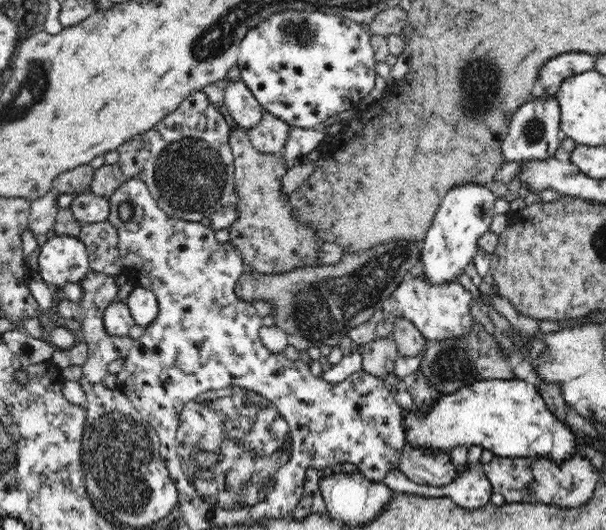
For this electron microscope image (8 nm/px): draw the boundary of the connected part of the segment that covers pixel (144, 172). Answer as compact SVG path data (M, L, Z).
M195 91L193 94L186 96L179 104L174 108L164 119L161 119L153 128L145 131L143 134L136 134L132 139L126 141L118 147L117 151L120 153L120 160L117 165L120 166L122 173L126 178L138 176L146 182L150 193L154 196L154 199L158 202L158 205L169 215L170 219L183 219L190 220L191 222L200 222L204 217L210 217L213 213L220 211L226 204L236 201L234 197L234 189L237 185L235 182L235 160L229 146L229 129L230 126L222 116L222 112L219 112L214 106L210 105L209 99L201 91Z

